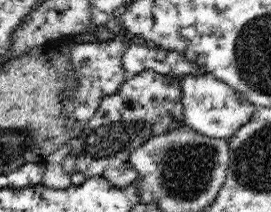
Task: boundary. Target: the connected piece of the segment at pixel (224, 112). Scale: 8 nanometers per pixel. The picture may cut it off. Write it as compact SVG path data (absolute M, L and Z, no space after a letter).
M210 73L193 76L174 76L175 83L181 84L182 120L184 124L207 138L225 139L233 137L255 113L253 107L241 93L218 80Z

